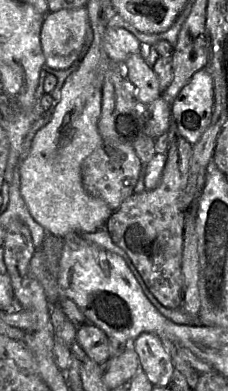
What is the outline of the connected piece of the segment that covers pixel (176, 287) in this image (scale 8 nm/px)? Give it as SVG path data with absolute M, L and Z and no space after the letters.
M173 122L172 128L173 136L159 185L154 190L132 194L110 215L104 229L113 242L125 251L155 298L164 307L179 309L182 303L184 240L182 195L188 180L193 145L177 133Z

